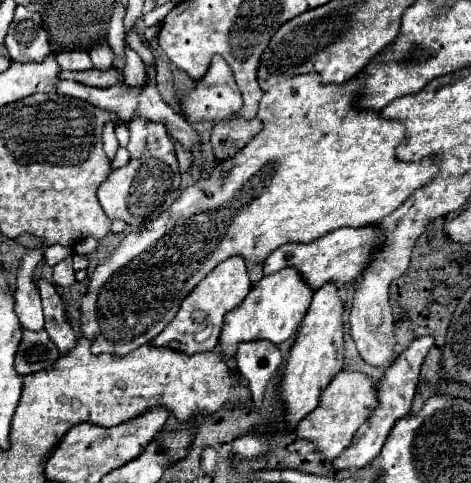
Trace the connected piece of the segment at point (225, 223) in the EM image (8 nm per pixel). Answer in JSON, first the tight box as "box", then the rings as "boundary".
{"box":[79,73,437,357],"boundary":[[[307,73],[307,75],[299,75],[299,77],[293,77],[293,79],[287,79],[287,81],[279,83],[279,85],[275,85],[273,89],[269,89],[263,95],[263,99],[259,103],[259,113],[257,113],[257,117],[263,121],[263,129],[257,133],[257,137],[251,139],[245,149],[235,153],[235,157],[215,165],[213,171],[209,173],[209,177],[199,179],[195,185],[181,189],[181,195],[177,197],[177,201],[167,211],[163,211],[147,227],[143,227],[139,231],[127,233],[123,237],[123,241],[119,243],[119,247],[115,251],[111,251],[111,255],[95,267],[95,271],[91,273],[91,279],[89,279],[87,293],[81,297],[81,305],[79,305],[81,331],[83,331],[83,337],[91,341],[91,353],[95,353],[95,355],[111,353],[111,355],[123,357],[123,355],[135,351],[137,347],[153,341],[163,331],[163,327],[177,315],[177,311],[181,307],[181,301],[221,261],[225,261],[225,259],[229,259],[233,255],[239,255],[239,257],[243,257],[243,259],[247,259],[251,263],[263,263],[275,249],[279,249],[285,243],[311,243],[311,241],[315,241],[315,239],[319,239],[319,237],[323,237],[323,235],[327,235],[327,233],[331,233],[335,229],[341,229],[341,227],[355,227],[355,229],[357,227],[367,227],[367,225],[377,223],[379,219],[387,217],[391,211],[395,211],[399,205],[403,205],[403,201],[415,189],[419,189],[421,185],[425,185],[427,181],[431,181],[435,177],[437,161],[431,159],[431,157],[423,159],[421,163],[403,163],[403,161],[395,159],[395,149],[397,149],[397,145],[405,137],[403,123],[387,121],[387,119],[381,117],[379,111],[361,111],[361,109],[357,109],[353,105],[351,97],[353,97],[353,93],[355,93],[359,83],[361,81],[353,77],[353,79],[349,79],[349,81],[341,83],[341,85],[323,85],[321,79],[315,73]]]}

